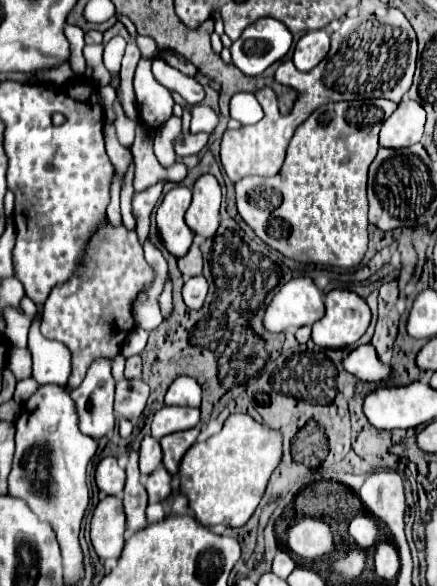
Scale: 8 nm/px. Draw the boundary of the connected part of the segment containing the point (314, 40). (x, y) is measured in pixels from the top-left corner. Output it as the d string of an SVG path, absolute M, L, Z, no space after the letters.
M312 30L306 32L294 46L294 66L300 72L310 72L326 54L330 48L330 36L324 30Z

